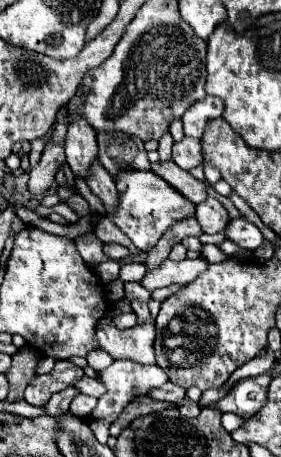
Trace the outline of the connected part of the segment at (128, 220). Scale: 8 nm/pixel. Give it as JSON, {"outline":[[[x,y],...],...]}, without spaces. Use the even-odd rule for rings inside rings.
{"outline":[[[120,170],[114,176],[114,182],[118,190],[118,206],[116,210],[106,212],[106,216],[132,240],[138,250],[150,250],[176,220],[194,214],[194,204],[184,200],[184,196],[180,196],[166,180],[150,170]]]}

